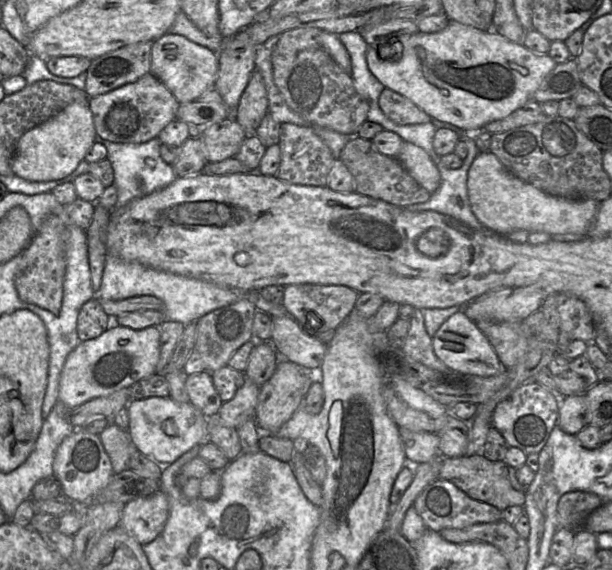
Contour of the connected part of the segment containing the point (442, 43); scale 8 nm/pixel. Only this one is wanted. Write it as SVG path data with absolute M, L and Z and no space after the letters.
M450 21L448 25L441 31L435 33L417 32L414 34L404 34L397 37L392 37L395 40L393 45L381 45L384 50L383 59L381 57L381 47L369 46L367 51L367 64L372 74L385 86L406 98L410 99L419 108L426 112L429 116L439 122L450 123L465 132L481 132L484 126L492 121L503 119L521 108L529 100L533 100L533 96L537 89L541 86L546 76L556 67L557 63L548 54L537 54L526 48L523 44L518 44L510 41L506 37L498 34L494 30L482 31L472 26L464 25L456 21Z

